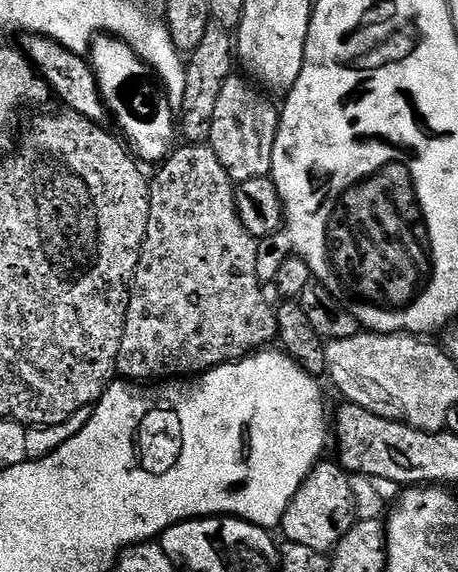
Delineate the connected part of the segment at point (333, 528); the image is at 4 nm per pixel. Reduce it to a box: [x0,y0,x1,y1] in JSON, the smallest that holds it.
[281,461,355,553]

